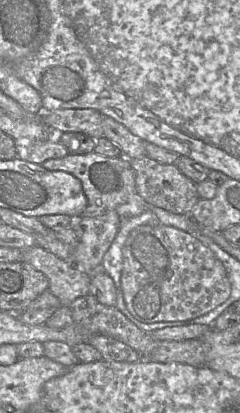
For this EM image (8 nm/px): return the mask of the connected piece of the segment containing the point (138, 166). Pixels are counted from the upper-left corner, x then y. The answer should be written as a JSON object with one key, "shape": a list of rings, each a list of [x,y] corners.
{"shape":[[[148,156],[132,159],[130,163],[135,171],[137,191],[149,207],[158,207],[178,215],[190,215],[200,197],[196,184],[176,164],[162,164]]]}

